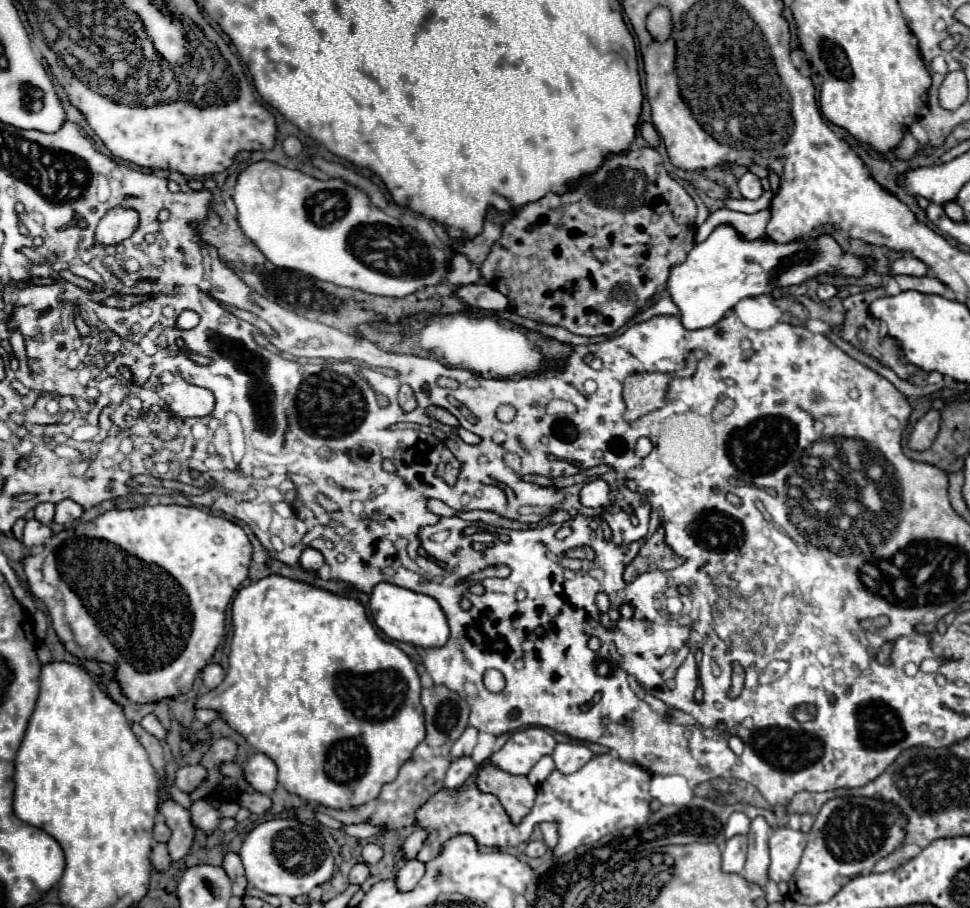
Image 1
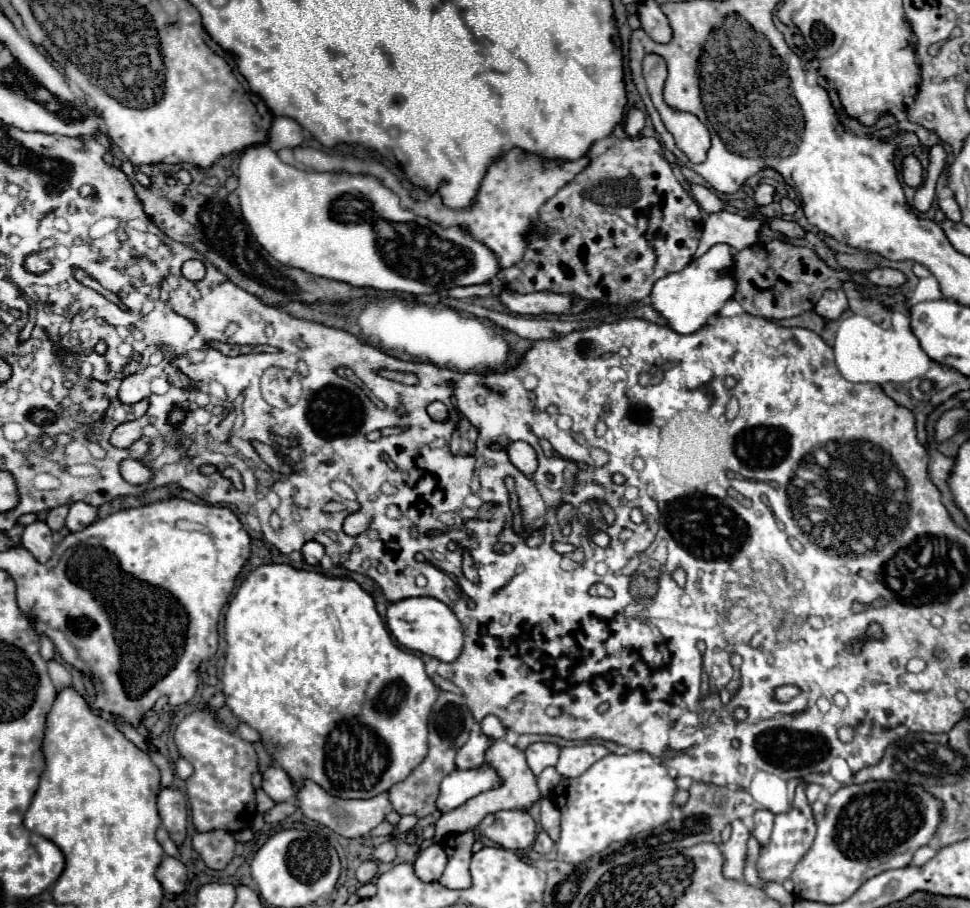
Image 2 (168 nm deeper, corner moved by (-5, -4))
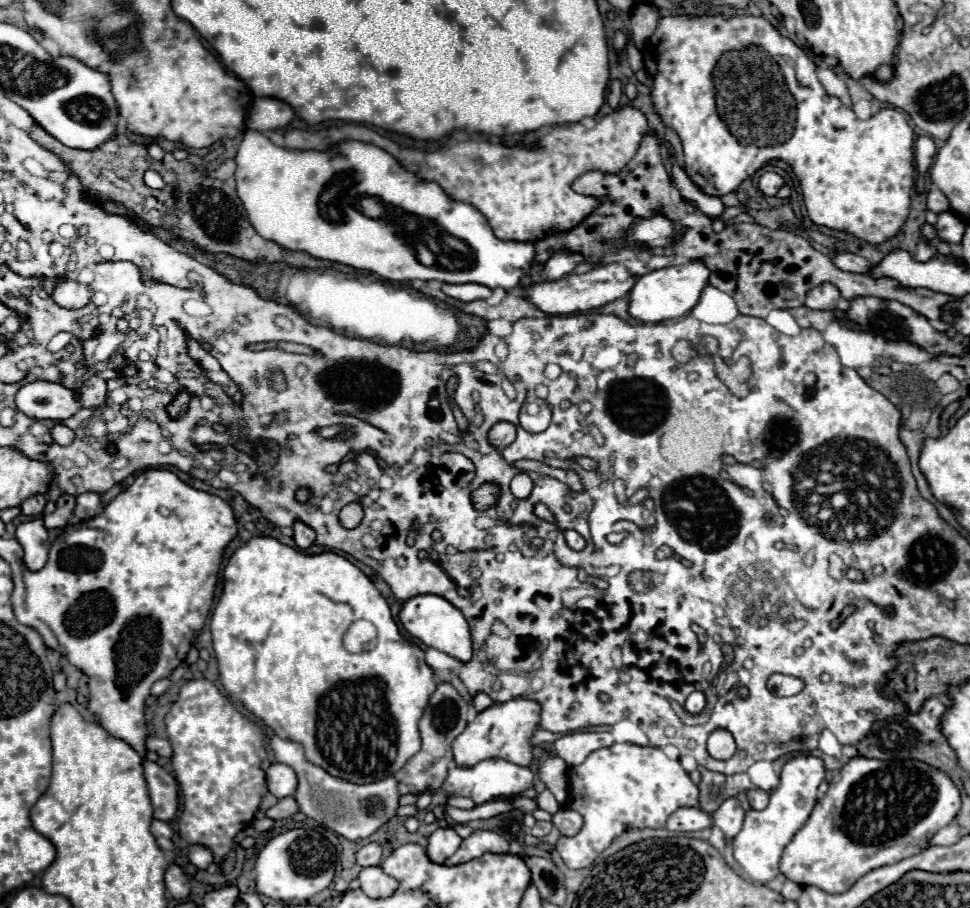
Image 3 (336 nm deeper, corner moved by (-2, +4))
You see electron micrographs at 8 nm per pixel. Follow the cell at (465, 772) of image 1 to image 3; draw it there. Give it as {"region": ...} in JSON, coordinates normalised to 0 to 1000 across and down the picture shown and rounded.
{"region":[[[505,835],[505,837],[493,839],[491,844],[485,844],[485,846],[466,844],[462,848],[462,855],[460,855],[456,868],[460,872],[460,879],[480,877],[480,879],[487,879],[491,885],[499,885],[509,877],[536,874],[536,872],[540,872],[548,866],[548,859],[551,859],[551,852],[548,852],[546,846],[532,844],[530,839],[522,839],[522,837],[515,837],[515,835]]]}

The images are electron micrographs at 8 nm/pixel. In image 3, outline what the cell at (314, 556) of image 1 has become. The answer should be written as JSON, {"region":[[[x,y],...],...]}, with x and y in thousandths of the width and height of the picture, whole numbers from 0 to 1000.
{"region":[[[313,575],[303,577],[303,597],[309,606],[318,606],[324,599],[324,595],[326,595],[326,586],[320,579],[315,579]]]}

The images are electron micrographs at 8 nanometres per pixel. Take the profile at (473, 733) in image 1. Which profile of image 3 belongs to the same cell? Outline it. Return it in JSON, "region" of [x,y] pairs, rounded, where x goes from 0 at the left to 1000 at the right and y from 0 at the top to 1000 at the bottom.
{"region":[[[530,769],[520,775],[509,775],[495,784],[480,804],[468,815],[468,837],[472,844],[489,844],[503,835],[518,835],[536,844],[546,844],[548,839],[548,819],[546,811],[555,802],[557,778],[548,771]]]}

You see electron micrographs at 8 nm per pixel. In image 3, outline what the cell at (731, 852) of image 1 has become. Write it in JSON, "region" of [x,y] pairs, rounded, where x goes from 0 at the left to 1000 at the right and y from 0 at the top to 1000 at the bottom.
{"region":[[[759,879],[746,881],[744,888],[736,894],[736,910],[740,910],[746,916],[748,925],[759,923],[765,905],[767,905],[767,892],[763,890],[763,883]]]}

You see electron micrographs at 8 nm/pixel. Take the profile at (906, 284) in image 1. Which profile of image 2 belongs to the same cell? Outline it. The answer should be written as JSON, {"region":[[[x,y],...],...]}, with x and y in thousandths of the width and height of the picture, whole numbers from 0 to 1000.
{"region":[[[902,295],[902,297],[896,297],[896,300],[890,300],[890,304],[898,313],[912,315],[912,317],[925,317],[925,315],[929,315],[933,311],[931,300],[921,297],[921,295]]]}

